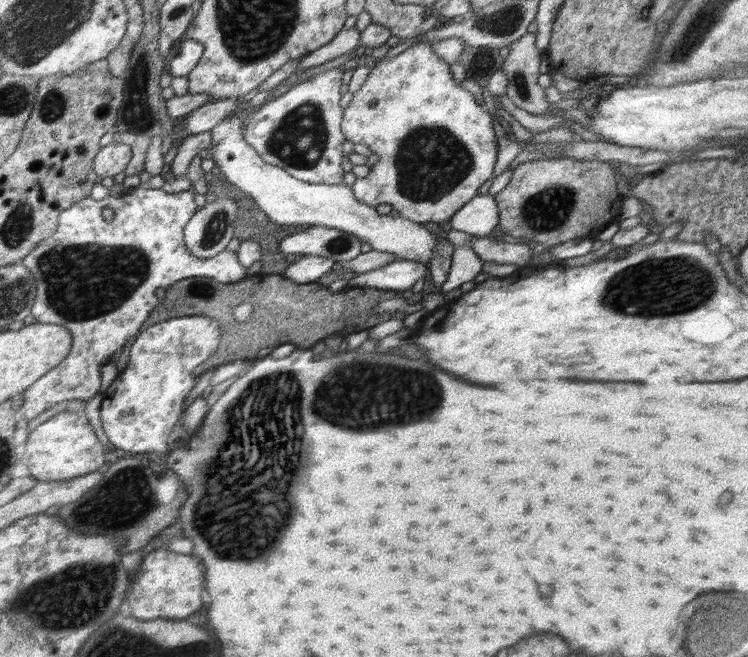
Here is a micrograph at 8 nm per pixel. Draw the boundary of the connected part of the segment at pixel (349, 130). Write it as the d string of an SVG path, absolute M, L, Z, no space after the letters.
M413 42L411 47L404 52L392 58L386 57L374 63L370 63L371 71L366 77L364 84L358 92L353 94L353 99L343 112L341 120L341 131L345 134L346 140L353 143L364 143L372 150L374 154L379 156L377 162L372 165L371 171L366 178L357 178L354 184L353 193L356 199L368 206L378 206L379 204L389 204L396 209L398 216L413 221L414 223L446 223L450 222L450 218L456 214L459 208L462 208L466 202L477 195L478 189L488 179L493 179L494 165L496 164L496 156L498 156L498 141L496 132L492 126L492 117L485 107L480 106L474 95L466 91L461 85L454 82L450 64L444 62L432 48L430 43Z

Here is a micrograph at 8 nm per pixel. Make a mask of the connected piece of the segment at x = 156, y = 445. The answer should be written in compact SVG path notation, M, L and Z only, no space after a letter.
M211 316L172 317L149 326L134 339L130 362L102 395L100 416L114 447L135 453L170 451L168 436L182 415L183 402L202 379L202 375L194 376L193 370L225 344L223 326Z

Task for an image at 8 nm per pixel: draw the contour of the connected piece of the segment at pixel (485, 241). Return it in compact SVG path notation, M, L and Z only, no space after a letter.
M473 235L468 245L474 252L486 262L495 262L503 266L512 266L516 263L519 266L528 265L533 257L532 249L525 244L508 244L495 241L490 236L478 237Z

